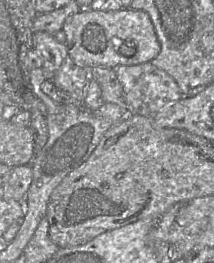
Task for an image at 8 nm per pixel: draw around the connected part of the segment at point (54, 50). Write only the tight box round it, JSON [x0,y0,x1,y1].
[33,31,68,80]

